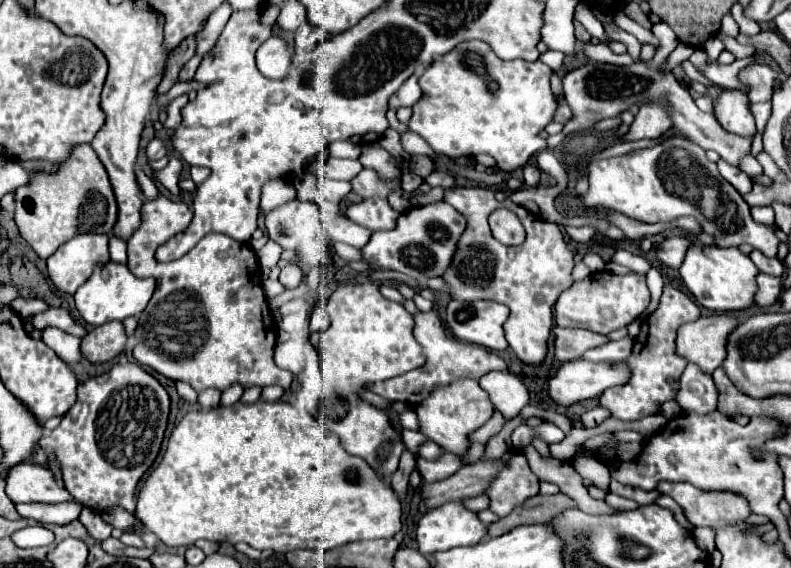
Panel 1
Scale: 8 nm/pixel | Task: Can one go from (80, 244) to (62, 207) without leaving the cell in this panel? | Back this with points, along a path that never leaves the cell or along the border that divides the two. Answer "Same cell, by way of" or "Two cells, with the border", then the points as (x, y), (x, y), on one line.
Two cells, with the border (46, 260), (51, 255), (54, 255), (63, 243), (70, 241), (75, 235), (88, 232), (108, 234)

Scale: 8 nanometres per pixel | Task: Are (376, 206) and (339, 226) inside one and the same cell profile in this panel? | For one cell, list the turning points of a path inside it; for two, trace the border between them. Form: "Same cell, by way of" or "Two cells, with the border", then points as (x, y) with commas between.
Two cells, with the border (346, 214), (348, 220), (354, 221), (357, 225), (360, 225), (361, 227), (366, 227), (367, 229), (370, 229), (372, 232)

